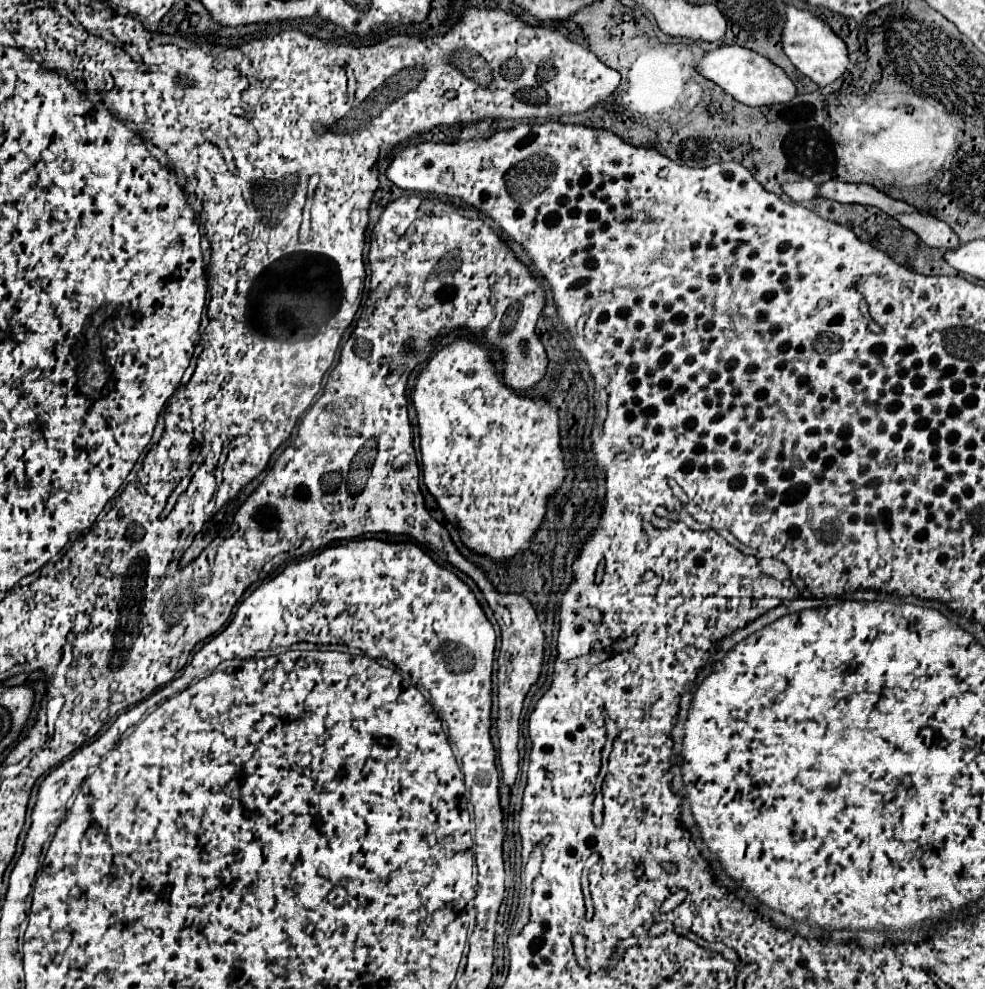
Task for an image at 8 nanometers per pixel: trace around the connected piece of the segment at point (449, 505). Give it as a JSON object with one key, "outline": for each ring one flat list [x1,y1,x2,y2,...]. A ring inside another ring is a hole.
{"outline":[[456,337,450,345,444,345,430,361,424,365,424,369,418,375,418,381,412,389,412,403,416,409,418,417,418,433,420,433,420,453,422,453,422,479,428,489,428,493,436,499,438,507,446,515,446,519,456,519,456,525,460,529,460,541,464,543,466,549,490,557,494,563,508,565,518,553,524,553,530,549,534,533,542,527,544,515,546,515,546,505,552,495,558,493,562,487,562,481,566,477,566,465,560,449,560,425,558,425,558,411,556,407,544,399,544,397,526,397,520,395,518,391,510,389,504,385,504,381,498,377,496,367,488,355,488,349,482,343,472,343,464,337]]}

